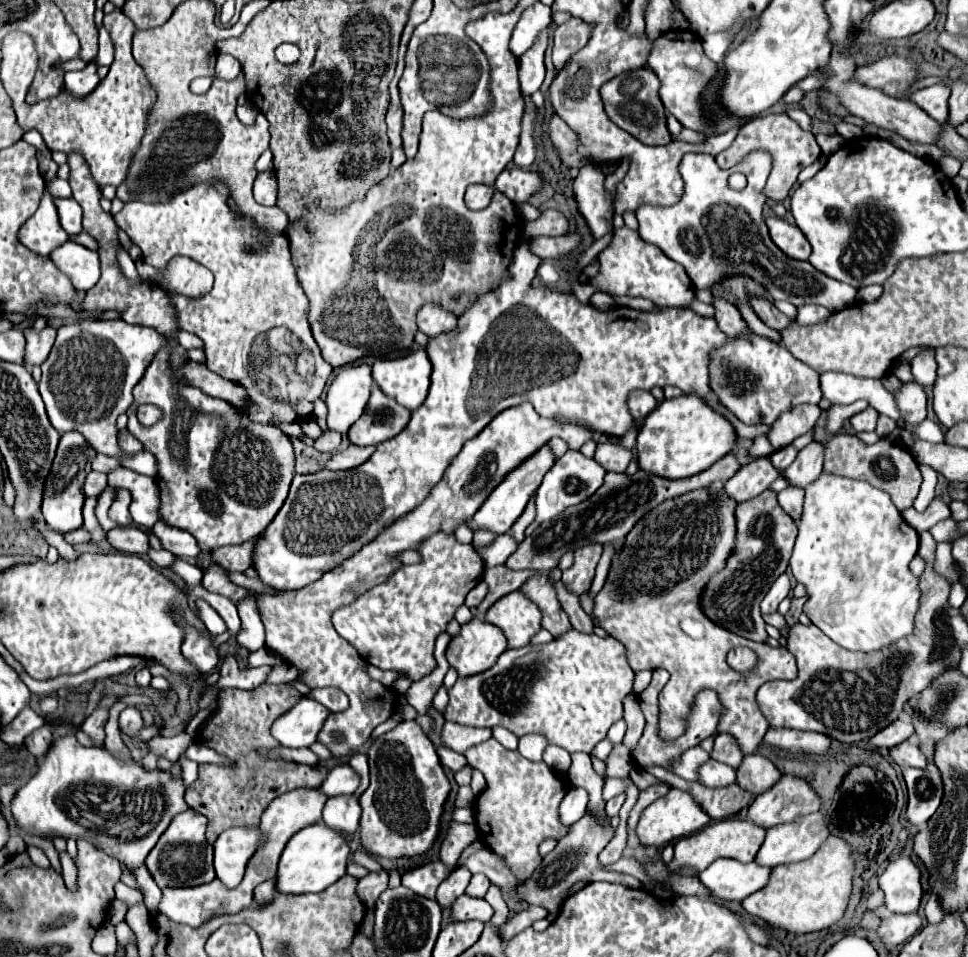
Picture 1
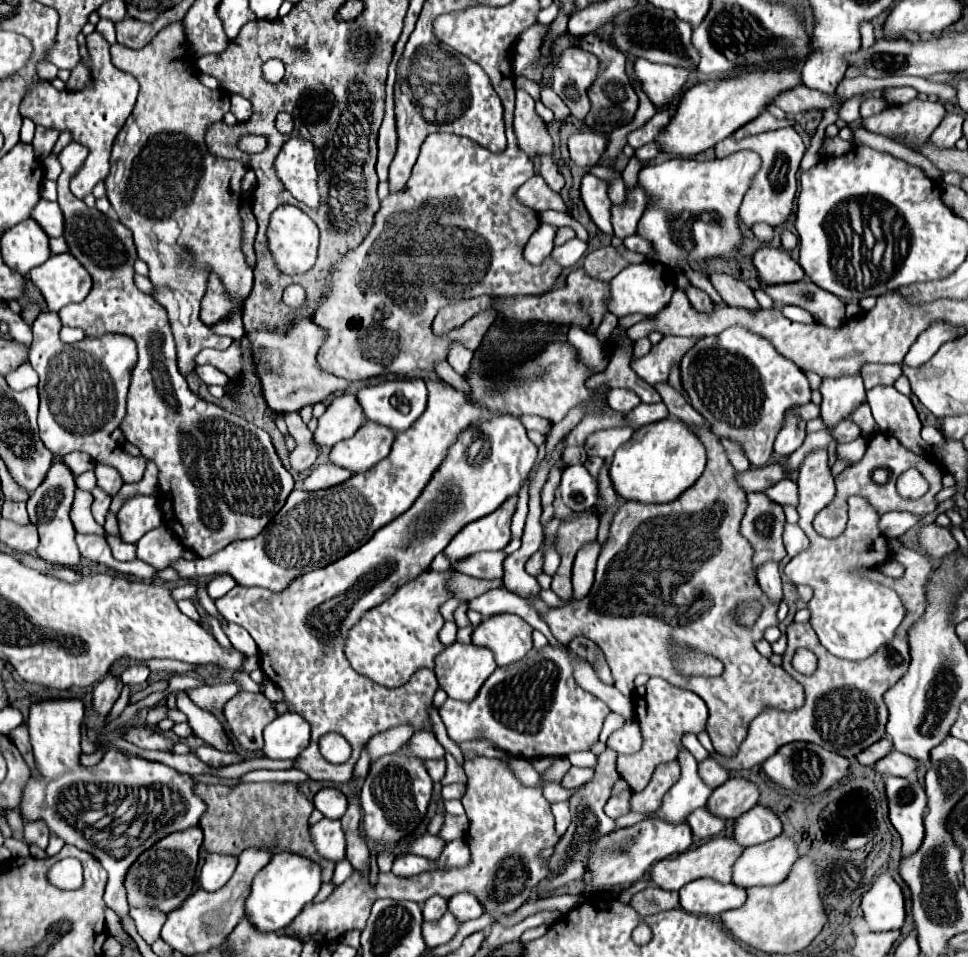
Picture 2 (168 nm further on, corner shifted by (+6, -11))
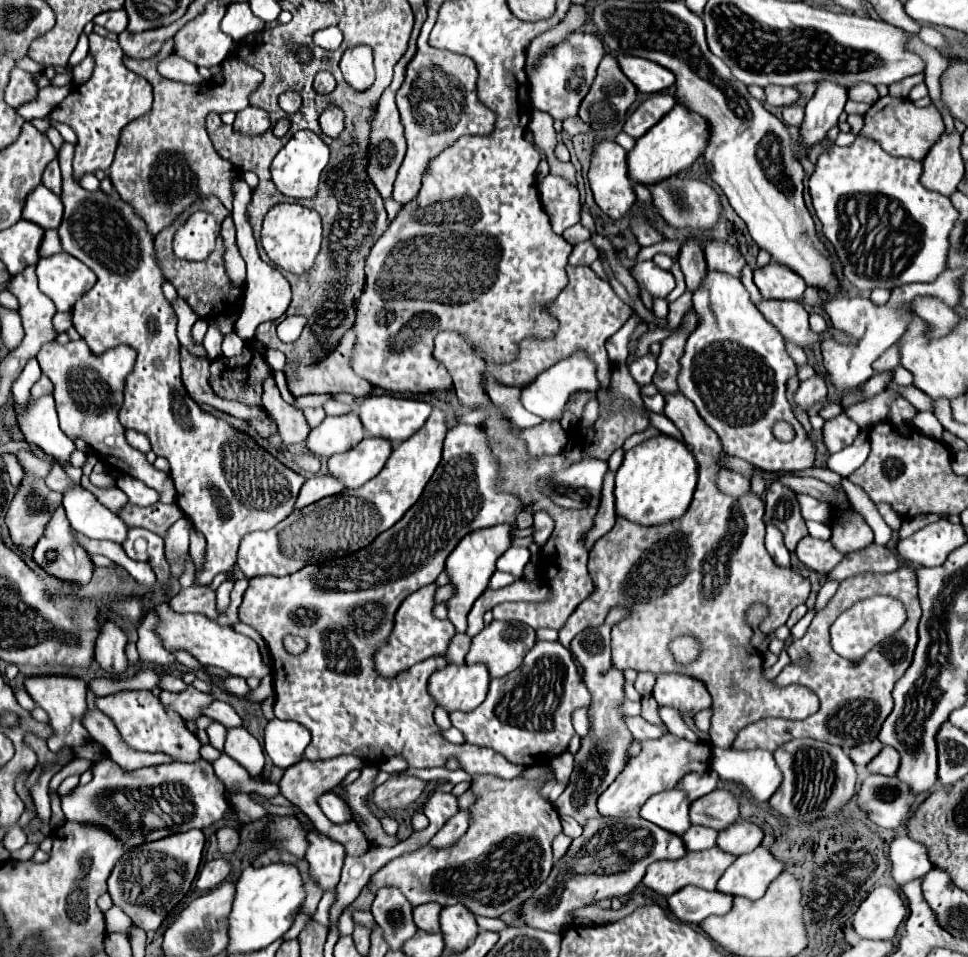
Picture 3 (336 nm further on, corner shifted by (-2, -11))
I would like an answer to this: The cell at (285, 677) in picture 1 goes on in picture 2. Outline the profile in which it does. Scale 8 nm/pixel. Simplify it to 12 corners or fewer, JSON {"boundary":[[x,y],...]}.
{"boundary":[[236,672],[233,681],[240,690],[259,693],[259,685],[245,672]]}

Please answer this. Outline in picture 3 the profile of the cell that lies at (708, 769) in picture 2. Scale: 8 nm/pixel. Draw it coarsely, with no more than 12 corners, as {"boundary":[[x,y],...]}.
{"boundary":[[714,770],[686,774],[676,788],[688,800],[712,792],[718,782]]}

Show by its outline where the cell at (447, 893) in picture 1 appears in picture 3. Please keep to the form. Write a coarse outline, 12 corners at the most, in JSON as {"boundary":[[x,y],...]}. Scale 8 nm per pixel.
{"boundary":[[432,902],[414,908],[416,928],[440,932],[440,910]]}

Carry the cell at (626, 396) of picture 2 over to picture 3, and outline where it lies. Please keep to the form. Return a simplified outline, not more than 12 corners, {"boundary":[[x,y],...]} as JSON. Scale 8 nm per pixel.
{"boundary":[[646,354],[630,364],[630,374],[640,386],[650,384],[656,356]]}

